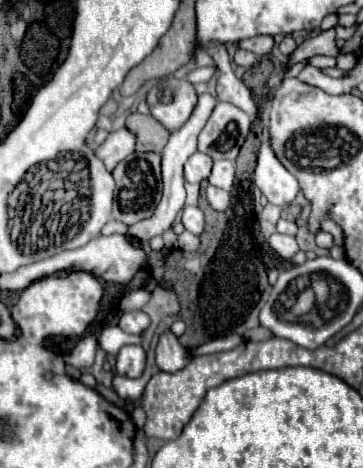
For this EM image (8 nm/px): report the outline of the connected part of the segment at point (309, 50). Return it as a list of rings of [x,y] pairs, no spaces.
[[[335,28],[331,30],[321,30],[319,34],[315,34],[313,38],[307,38],[301,46],[297,46],[297,50],[289,56],[289,64],[297,64],[301,60],[307,60],[311,56],[337,56],[339,48],[335,46]]]

